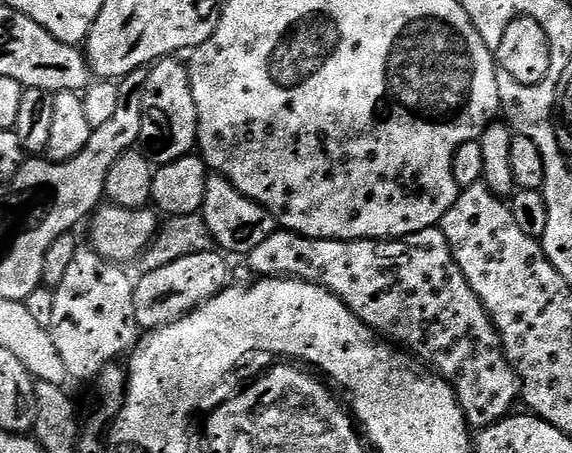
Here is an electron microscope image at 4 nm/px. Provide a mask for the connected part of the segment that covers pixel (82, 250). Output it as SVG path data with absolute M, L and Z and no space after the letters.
M78 247L66 275L61 284L55 287L54 311L52 313L52 328L56 352L63 360L70 379L93 380L116 358L119 354L132 351L141 338L141 329L135 320L134 281L124 271L124 267L111 263L99 256L90 247Z

